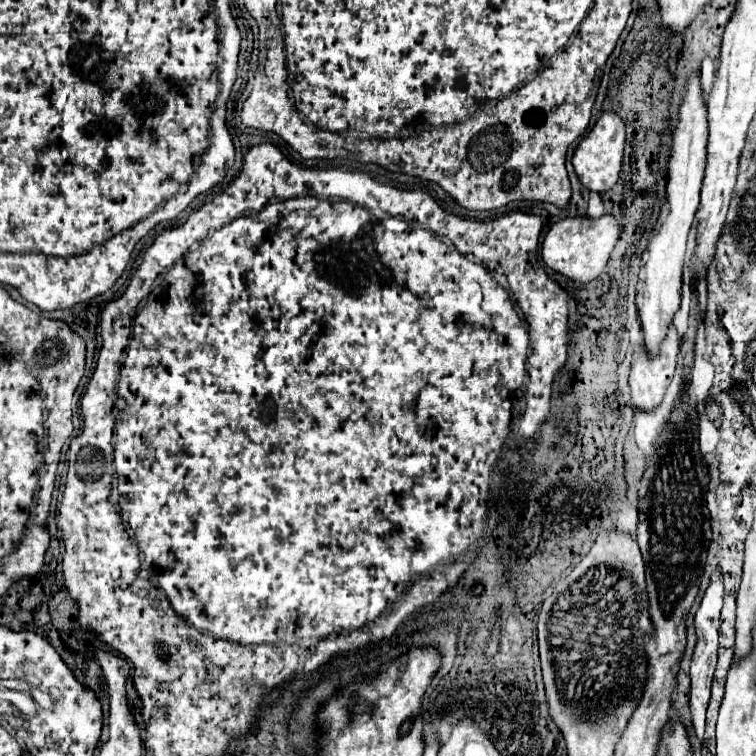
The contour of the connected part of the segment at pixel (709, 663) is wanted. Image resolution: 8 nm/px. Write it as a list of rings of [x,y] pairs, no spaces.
[[[717,573],[715,579],[709,581],[709,587],[705,589],[703,601],[699,605],[699,611],[695,613],[695,633],[697,633],[697,645],[691,657],[691,717],[693,717],[693,727],[697,737],[703,741],[703,733],[705,733],[705,711],[707,711],[707,703],[711,697],[711,679],[713,679],[713,671],[717,665],[717,637],[719,637],[719,613],[721,613],[721,605],[723,605],[723,579],[721,573]]]

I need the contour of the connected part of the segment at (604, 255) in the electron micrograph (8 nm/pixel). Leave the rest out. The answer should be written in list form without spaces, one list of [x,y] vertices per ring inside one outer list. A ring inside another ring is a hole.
[[[609,213],[601,215],[599,219],[565,217],[565,219],[557,221],[545,235],[545,241],[541,245],[541,255],[543,255],[543,261],[547,267],[559,271],[561,275],[565,275],[573,281],[589,283],[603,273],[619,235],[621,235],[619,221]]]

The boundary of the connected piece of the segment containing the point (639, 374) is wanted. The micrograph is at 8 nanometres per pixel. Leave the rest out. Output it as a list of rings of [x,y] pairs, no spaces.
[[[671,327],[657,357],[647,357],[645,347],[641,347],[641,357],[633,363],[629,377],[631,401],[639,411],[655,411],[661,405],[665,391],[675,375],[679,343],[681,335],[675,327]]]

